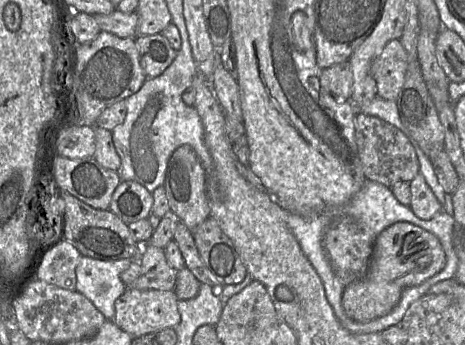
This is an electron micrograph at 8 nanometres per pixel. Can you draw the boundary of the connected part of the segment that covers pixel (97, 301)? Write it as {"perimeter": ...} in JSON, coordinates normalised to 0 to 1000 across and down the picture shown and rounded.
{"perimeter":[[[178,739],[168,751],[161,841],[196,872],[228,928],[243,925],[247,870],[271,841],[258,794],[286,754],[215,754]]]}

